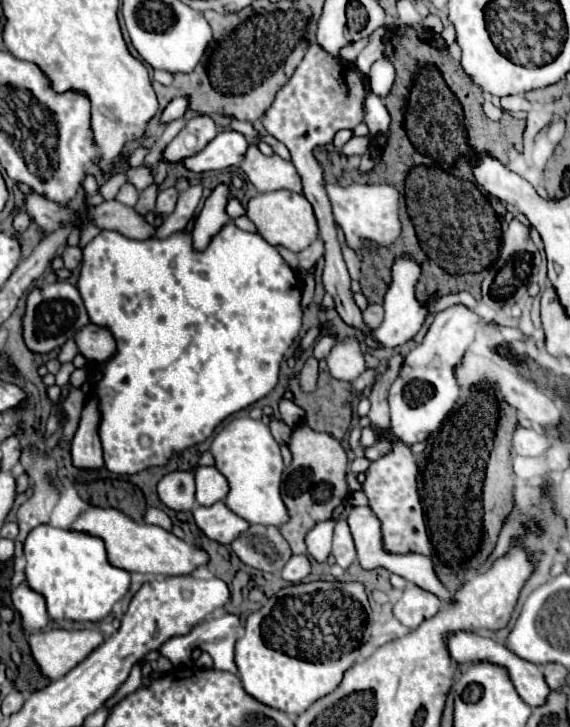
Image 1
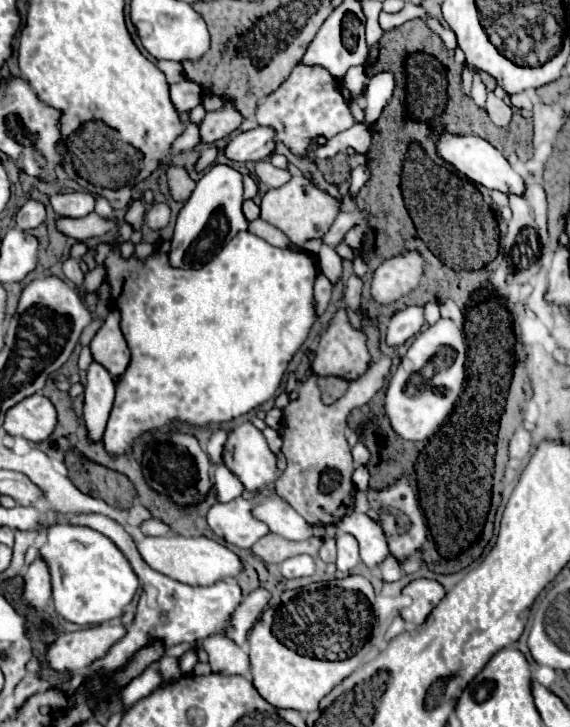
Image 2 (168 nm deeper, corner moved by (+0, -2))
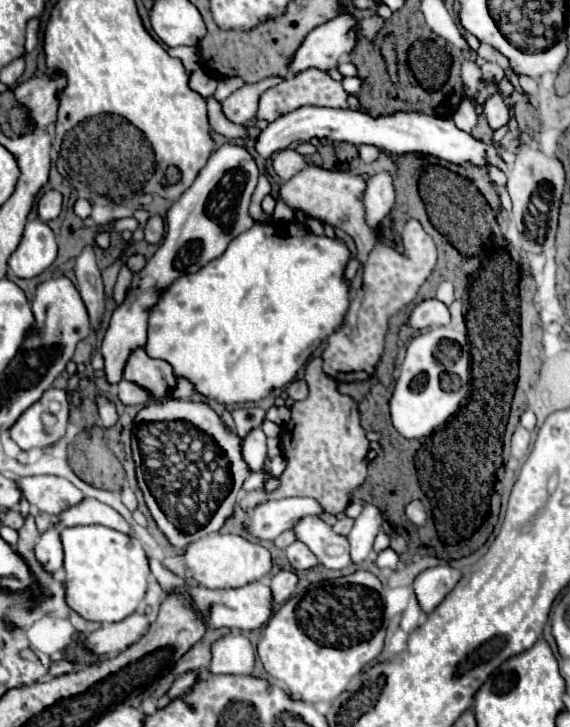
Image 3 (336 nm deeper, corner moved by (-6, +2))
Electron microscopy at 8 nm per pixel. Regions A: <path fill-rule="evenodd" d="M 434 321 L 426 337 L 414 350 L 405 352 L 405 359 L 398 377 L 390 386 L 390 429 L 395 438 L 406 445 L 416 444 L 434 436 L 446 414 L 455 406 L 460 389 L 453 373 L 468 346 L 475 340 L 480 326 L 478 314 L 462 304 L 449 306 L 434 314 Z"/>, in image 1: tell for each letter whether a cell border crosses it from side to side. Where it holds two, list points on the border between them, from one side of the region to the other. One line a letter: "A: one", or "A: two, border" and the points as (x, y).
A: one

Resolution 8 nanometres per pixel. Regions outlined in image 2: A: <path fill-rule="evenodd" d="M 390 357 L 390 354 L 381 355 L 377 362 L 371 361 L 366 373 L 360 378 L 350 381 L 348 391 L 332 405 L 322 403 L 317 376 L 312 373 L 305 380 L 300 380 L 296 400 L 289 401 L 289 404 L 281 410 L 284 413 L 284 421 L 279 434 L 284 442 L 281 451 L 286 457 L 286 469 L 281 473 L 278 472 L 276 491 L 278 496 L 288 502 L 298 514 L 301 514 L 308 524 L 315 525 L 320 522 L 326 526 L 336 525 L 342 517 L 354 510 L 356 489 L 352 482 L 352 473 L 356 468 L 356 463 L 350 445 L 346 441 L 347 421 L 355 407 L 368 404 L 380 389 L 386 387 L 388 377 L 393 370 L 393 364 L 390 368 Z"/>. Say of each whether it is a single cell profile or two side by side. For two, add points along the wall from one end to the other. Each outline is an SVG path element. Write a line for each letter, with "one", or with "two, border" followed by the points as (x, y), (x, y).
A: one

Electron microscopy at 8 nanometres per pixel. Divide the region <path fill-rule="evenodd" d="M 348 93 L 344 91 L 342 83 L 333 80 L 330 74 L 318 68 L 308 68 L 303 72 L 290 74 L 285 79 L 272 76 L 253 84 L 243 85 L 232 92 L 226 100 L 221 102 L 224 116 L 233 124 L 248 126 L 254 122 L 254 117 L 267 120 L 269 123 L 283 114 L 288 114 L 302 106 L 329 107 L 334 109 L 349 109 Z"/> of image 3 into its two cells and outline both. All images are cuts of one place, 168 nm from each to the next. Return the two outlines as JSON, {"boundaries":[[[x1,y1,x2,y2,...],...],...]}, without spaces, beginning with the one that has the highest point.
{"boundaries":[[[308,68,303,72,290,74,278,84,275,84,260,96,257,118,267,120,269,123,283,114,288,114,302,106,329,107,334,109,349,109,348,93,344,91,342,83,333,80,330,74,318,68]],[[272,76,257,83,245,83,221,102,224,116,233,124,248,126,248,120,254,122,261,94,281,80,280,76]]]}

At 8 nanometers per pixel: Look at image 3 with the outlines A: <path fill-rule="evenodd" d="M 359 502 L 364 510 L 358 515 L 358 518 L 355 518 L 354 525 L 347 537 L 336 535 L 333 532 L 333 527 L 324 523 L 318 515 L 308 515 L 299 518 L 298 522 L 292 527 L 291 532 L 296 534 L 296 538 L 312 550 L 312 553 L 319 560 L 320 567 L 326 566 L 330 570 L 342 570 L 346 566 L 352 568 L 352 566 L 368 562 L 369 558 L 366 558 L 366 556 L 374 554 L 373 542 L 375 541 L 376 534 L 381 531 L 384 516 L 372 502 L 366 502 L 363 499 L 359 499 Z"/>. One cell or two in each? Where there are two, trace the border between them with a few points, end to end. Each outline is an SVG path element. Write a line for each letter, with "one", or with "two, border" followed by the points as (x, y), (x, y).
A: two, border (347, 537), (349, 558), (352, 565)

